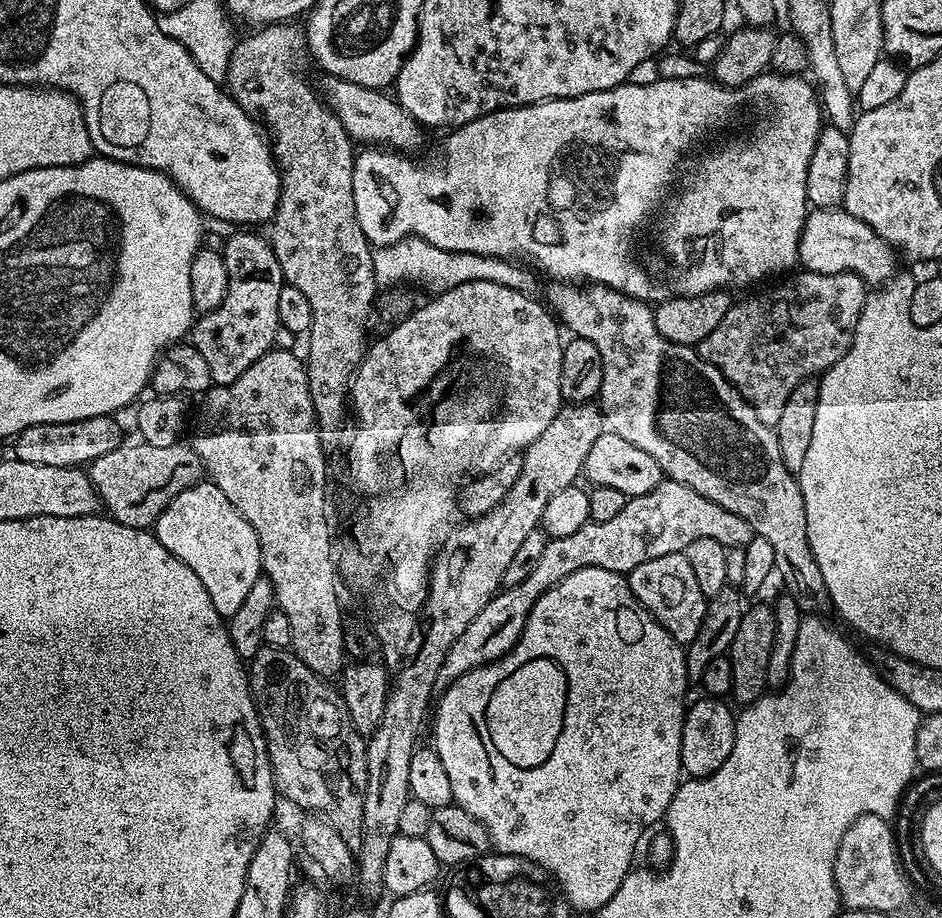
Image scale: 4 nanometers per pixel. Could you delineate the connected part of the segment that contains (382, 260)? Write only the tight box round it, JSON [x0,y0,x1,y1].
[372,236,537,296]

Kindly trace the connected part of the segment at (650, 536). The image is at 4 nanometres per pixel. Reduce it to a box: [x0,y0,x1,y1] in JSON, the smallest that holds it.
[437,479,754,689]

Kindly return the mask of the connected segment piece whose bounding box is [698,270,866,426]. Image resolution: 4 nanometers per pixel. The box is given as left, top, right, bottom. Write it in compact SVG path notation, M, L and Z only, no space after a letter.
M800 270L792 275L784 278L789 280L781 279L777 288L768 288L745 300L737 299L732 308L726 310L726 318L722 318L722 322L718 322L718 326L714 326L714 330L710 330L710 334L706 334L704 341L698 345L700 357L722 370L722 374L740 391L742 398L746 398L758 418L773 426L782 415L786 398L794 394L803 380L811 380L827 372L844 357L846 350L850 350L852 335L866 299L865 282L853 272L818 274Z

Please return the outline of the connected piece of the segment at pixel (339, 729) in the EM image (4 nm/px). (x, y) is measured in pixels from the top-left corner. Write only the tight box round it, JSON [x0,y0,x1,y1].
[247,648,366,854]

